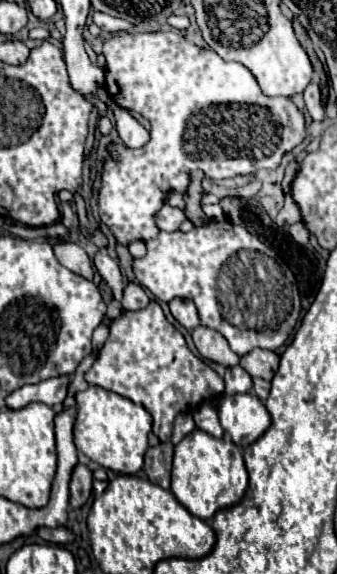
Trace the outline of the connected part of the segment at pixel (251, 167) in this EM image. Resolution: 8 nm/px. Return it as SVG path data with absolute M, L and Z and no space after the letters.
M120 31L104 43L104 57L110 99L122 109L140 113L150 123L152 135L146 147L120 151L120 159L114 159L114 151L110 151L104 165L98 213L120 245L148 241L158 235L154 215L164 205L170 189L182 189L186 185L188 171L200 169L212 179L226 179L260 169L276 169L282 155L302 143L306 135L304 117L290 99L262 95L254 75L244 65L226 63L212 49L202 49L176 31Z

